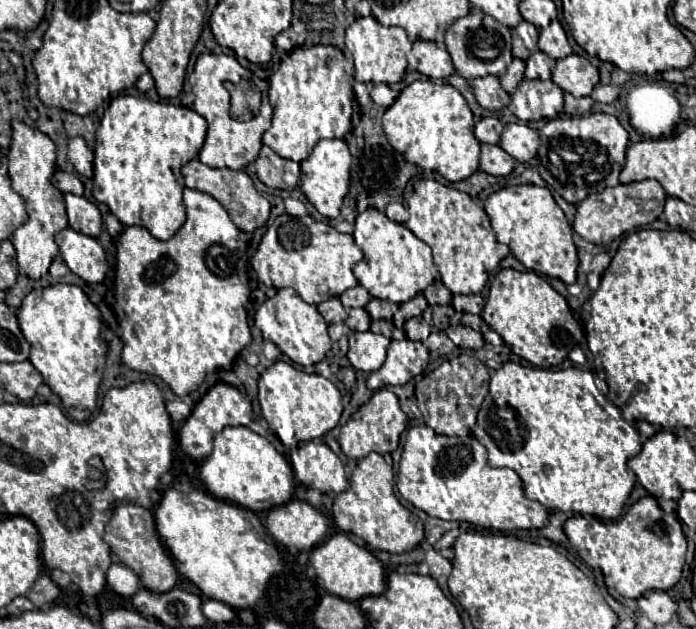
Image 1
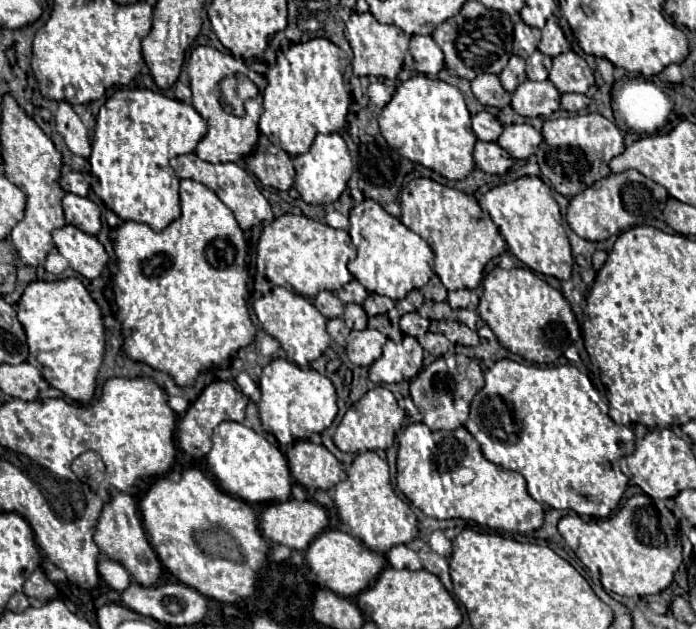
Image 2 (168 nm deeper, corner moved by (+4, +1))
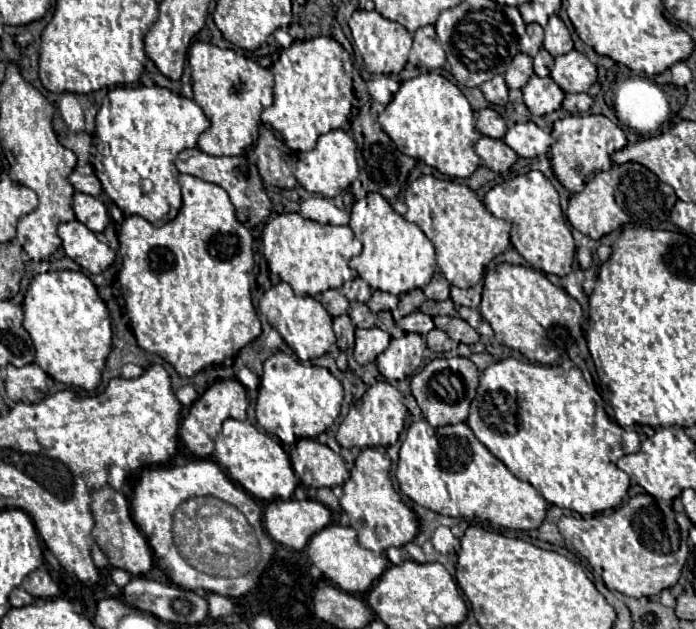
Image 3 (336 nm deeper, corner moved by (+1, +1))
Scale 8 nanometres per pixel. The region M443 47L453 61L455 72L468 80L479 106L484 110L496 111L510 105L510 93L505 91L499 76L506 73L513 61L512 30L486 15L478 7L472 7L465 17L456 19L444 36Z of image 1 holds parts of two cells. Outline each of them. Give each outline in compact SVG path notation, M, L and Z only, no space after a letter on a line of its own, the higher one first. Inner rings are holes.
M472 7L468 15L456 19L447 28L443 47L449 53L457 75L468 81L486 75L504 75L514 58L511 28L486 15L478 7Z
M486 75L469 82L475 99L483 110L496 111L510 105L510 93L503 89L499 76Z

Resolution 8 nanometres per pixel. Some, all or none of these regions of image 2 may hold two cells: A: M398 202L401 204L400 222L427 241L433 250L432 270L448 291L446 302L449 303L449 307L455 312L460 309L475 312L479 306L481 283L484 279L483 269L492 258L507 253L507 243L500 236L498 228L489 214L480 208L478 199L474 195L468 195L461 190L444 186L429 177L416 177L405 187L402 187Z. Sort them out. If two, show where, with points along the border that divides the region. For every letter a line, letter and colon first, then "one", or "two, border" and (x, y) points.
A: two, border (480, 288), (459, 288), (448, 291)

